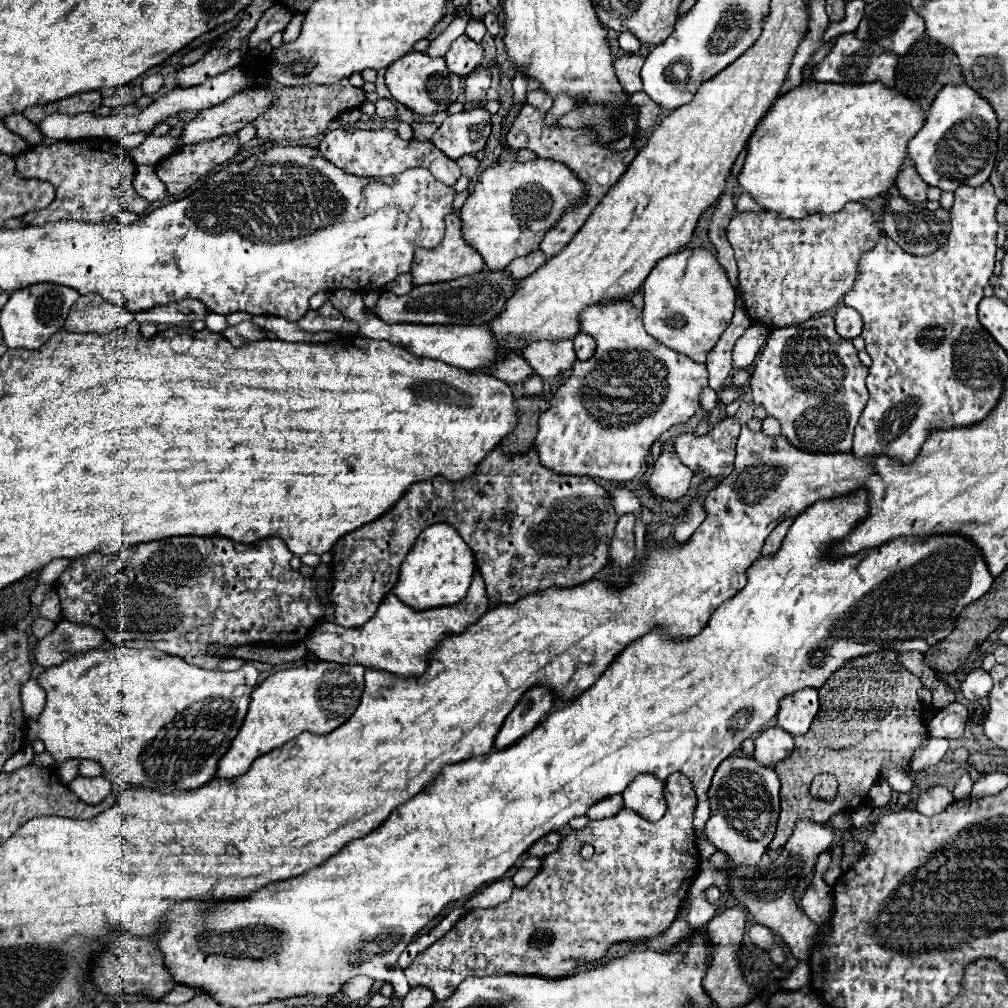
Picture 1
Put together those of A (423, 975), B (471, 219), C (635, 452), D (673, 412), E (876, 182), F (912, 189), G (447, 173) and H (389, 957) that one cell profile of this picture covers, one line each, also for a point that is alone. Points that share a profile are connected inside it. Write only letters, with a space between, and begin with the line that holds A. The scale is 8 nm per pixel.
A
B
C D
E
F
G
H

